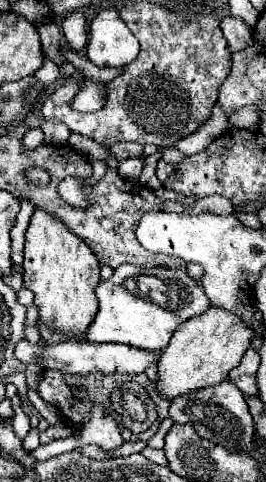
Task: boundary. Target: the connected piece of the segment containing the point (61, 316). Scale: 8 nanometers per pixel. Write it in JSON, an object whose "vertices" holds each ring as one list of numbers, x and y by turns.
{"vertices":[[35,210,25,234,23,286,33,292,33,304,39,308,39,322,59,334,87,334,97,314,95,288,99,286,99,262,89,246,69,232,61,220]]}

